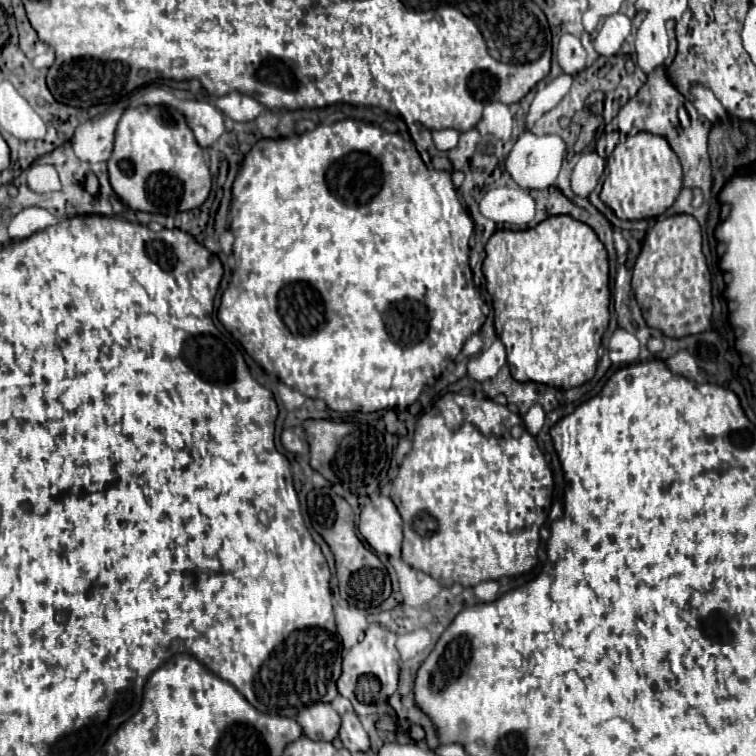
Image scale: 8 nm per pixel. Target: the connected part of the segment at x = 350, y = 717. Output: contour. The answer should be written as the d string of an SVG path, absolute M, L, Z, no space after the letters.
M345 712L341 716L341 730L339 730L339 738L343 742L343 746L349 752L367 752L369 750L369 736L363 730L357 714L353 712Z

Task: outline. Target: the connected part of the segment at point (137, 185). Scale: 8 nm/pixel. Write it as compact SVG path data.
M169 106L127 108L117 124L115 148L107 164L109 164L109 182L115 194L133 210L175 216L177 212L201 206L211 192L211 174L205 162L205 150L197 144L193 130L185 122L185 116Z

